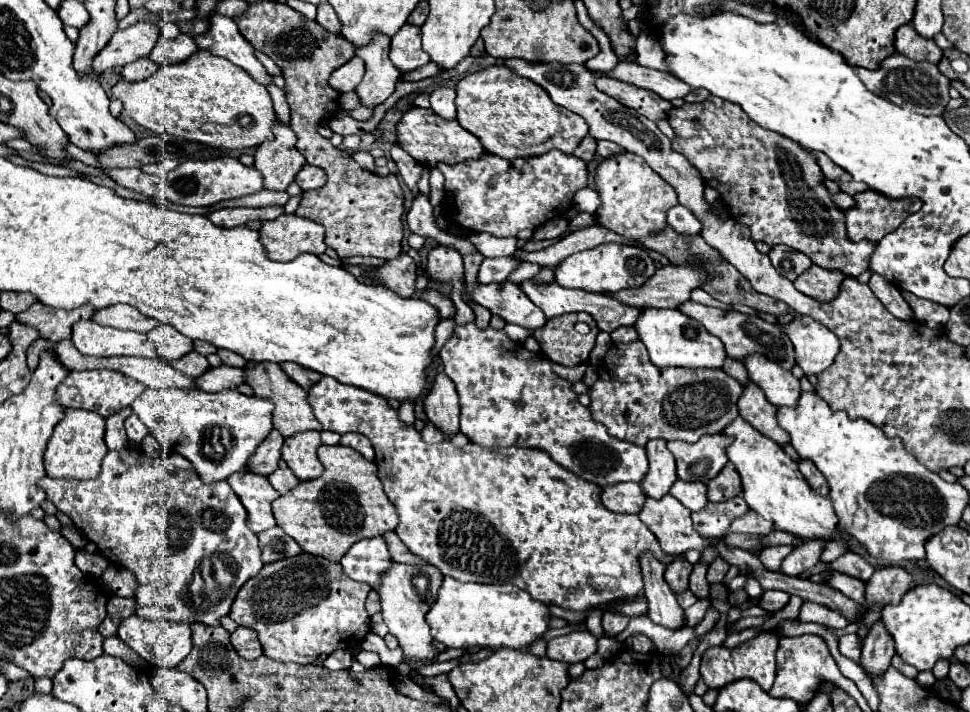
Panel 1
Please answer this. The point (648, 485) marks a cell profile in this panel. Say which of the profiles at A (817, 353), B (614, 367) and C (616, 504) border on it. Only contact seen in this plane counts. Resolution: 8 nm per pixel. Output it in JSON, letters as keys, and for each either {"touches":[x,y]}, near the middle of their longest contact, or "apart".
{"A":"apart","B":{"touches":[655,438]},"C":{"touches":[642,490]}}

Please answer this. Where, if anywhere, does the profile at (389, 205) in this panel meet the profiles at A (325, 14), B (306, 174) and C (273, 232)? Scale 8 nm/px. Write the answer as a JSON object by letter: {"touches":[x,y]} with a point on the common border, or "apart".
{"A":{"touches":[325,28]},"B":{"touches":[325,174]},"C":{"touches":[315,222]}}

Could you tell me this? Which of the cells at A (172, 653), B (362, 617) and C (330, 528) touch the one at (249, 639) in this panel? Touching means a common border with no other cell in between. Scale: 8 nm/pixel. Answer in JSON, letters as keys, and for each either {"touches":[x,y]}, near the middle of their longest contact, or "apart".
{"A":"apart","B":{"touches":[256,635]},"C":"apart"}

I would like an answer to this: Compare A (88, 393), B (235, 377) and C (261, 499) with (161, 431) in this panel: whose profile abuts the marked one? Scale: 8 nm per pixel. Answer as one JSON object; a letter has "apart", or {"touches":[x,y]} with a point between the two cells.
{"A":{"touches":[138,396]},"B":{"touches":[215,391]},"C":{"touches":[234,472]}}

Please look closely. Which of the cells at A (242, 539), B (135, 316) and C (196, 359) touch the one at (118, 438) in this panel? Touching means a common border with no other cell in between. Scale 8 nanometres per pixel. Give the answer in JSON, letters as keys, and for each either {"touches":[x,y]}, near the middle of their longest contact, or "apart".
{"A":{"touches":[118,449]},"B":"apart","C":"apart"}

